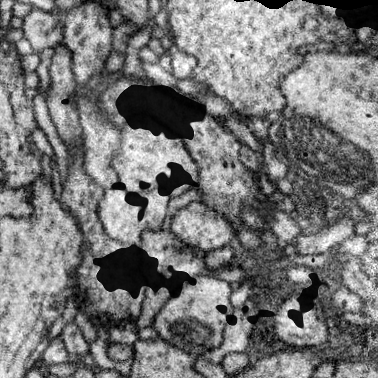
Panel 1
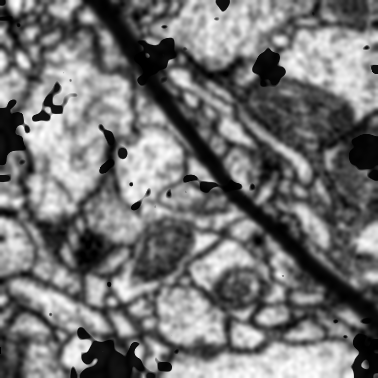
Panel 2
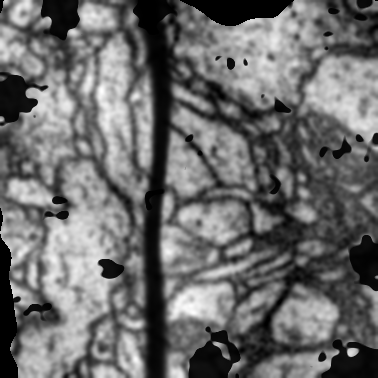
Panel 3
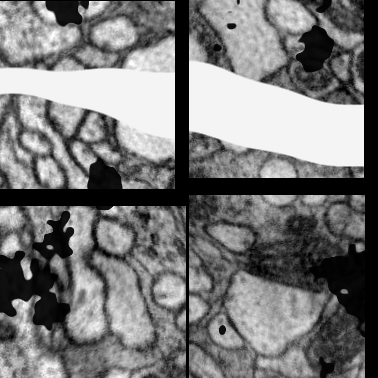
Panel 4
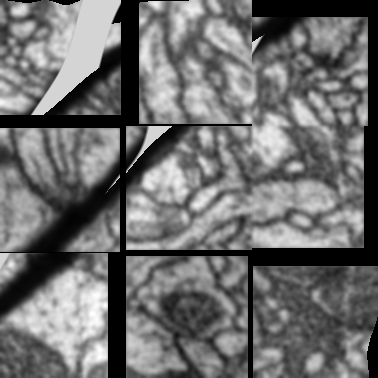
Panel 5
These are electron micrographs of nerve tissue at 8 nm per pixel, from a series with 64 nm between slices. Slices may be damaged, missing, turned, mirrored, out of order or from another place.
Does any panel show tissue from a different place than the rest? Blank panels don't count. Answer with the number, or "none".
4

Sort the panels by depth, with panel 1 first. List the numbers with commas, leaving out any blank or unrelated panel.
1, 3, 5, 2

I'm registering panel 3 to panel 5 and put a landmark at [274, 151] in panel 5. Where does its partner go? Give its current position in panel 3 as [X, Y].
[327, 321]

